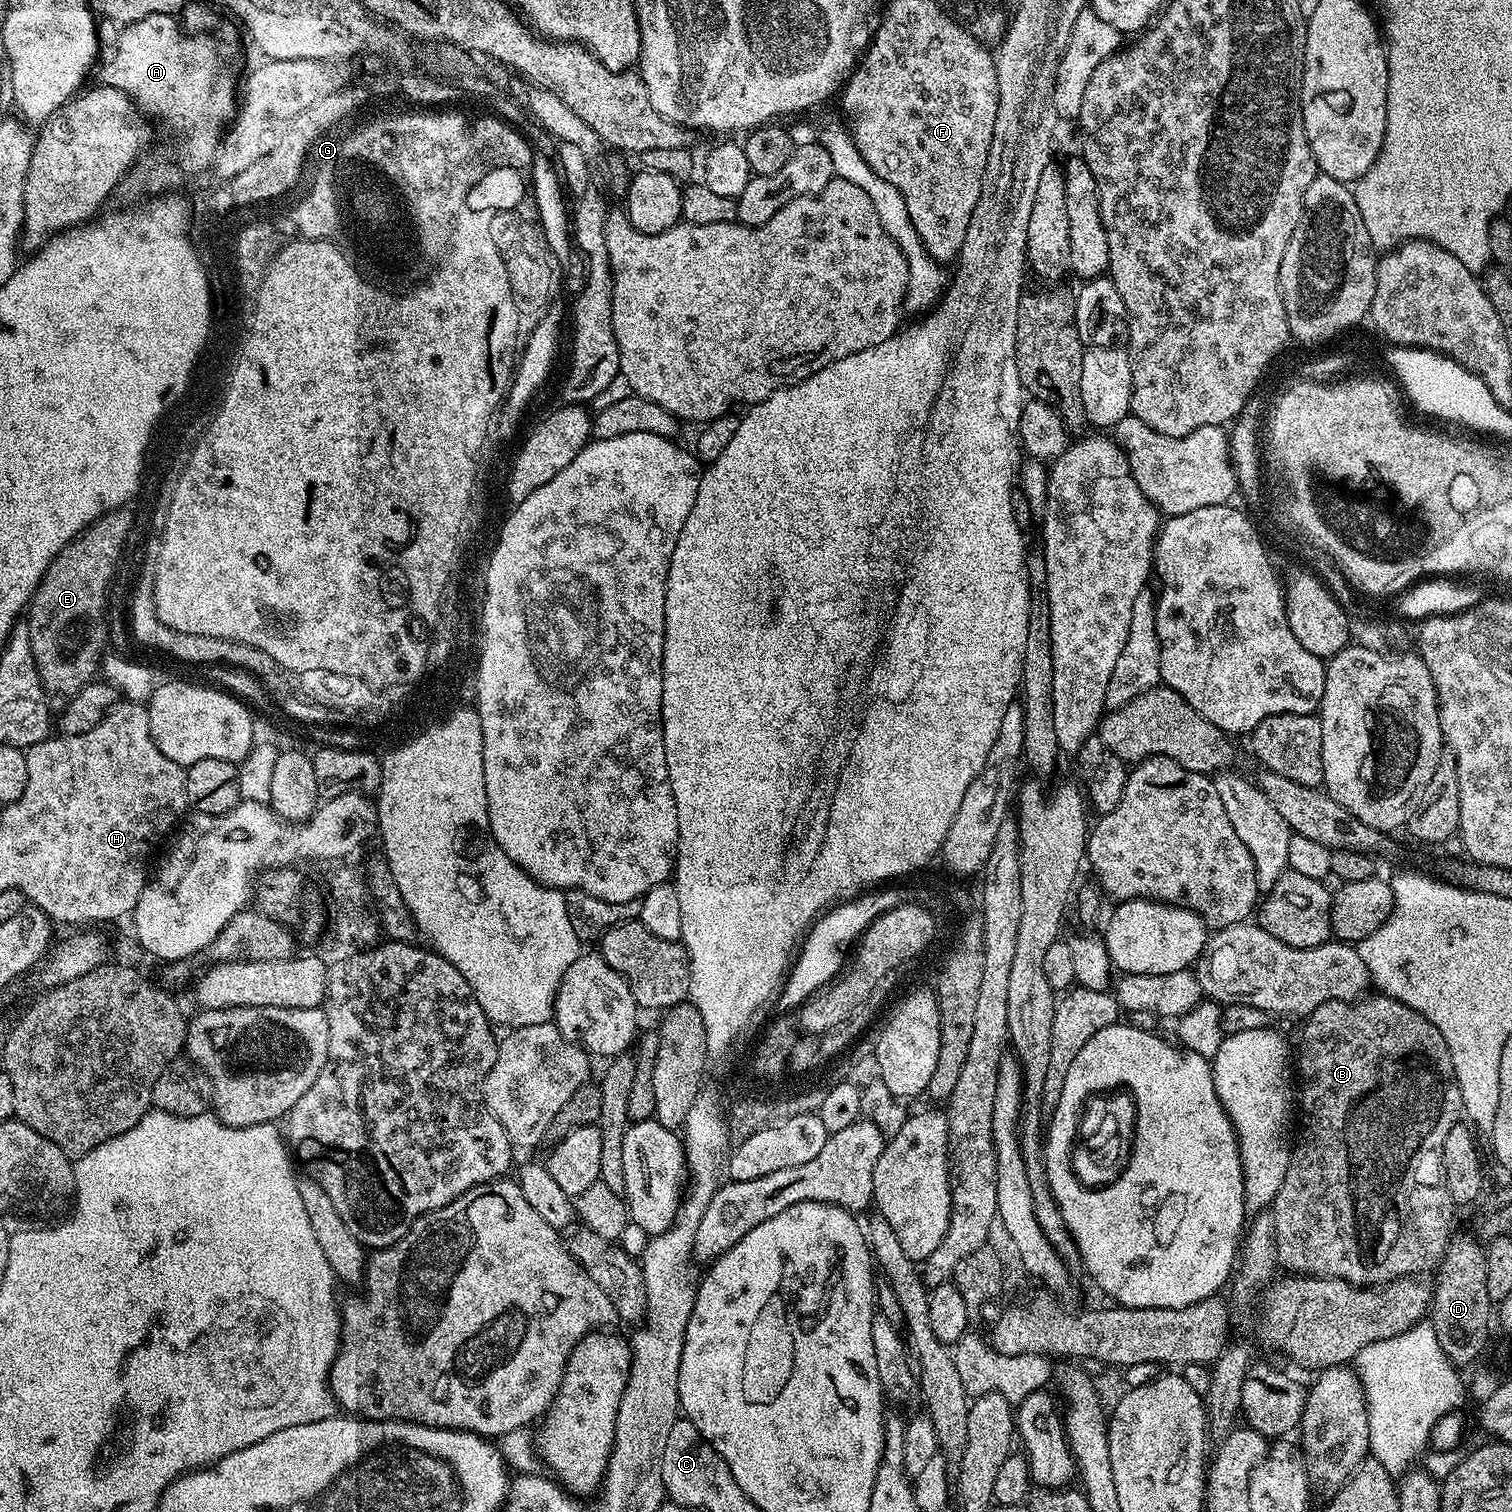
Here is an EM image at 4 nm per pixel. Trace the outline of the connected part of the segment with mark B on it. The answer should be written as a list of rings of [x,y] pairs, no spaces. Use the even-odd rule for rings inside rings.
[[[1383,994],[1372,995],[1365,995],[1359,1000],[1322,1002],[1322,1006],[1318,1006],[1318,1010],[1314,1010],[1303,1021],[1304,1029],[1300,1032],[1300,1061],[1297,1064],[1295,1061],[1294,1064],[1298,1073],[1299,1088],[1298,1135],[1292,1146],[1286,1182],[1282,1182],[1282,1190],[1278,1190],[1276,1200],[1270,1209],[1274,1218],[1278,1265],[1283,1271],[1284,1268],[1288,1271],[1285,1273],[1296,1276],[1319,1276],[1321,1280],[1341,1280],[1361,1288],[1389,1284],[1407,1276],[1419,1277],[1424,1274],[1420,1272],[1431,1273],[1444,1259],[1448,1241],[1454,1232],[1452,1229],[1454,1205],[1450,1198],[1450,1190],[1446,1190],[1446,1178],[1442,1170],[1442,1145],[1446,1143],[1446,1134],[1450,1134],[1450,1126],[1461,1123],[1464,1110],[1450,1050],[1442,1034],[1438,1034],[1436,1027],[1410,1006]],[[1348,1182],[1352,1182],[1352,1190],[1358,1190],[1356,1200],[1352,1200],[1350,1198],[1352,1194],[1348,1194],[1350,1190]]]

